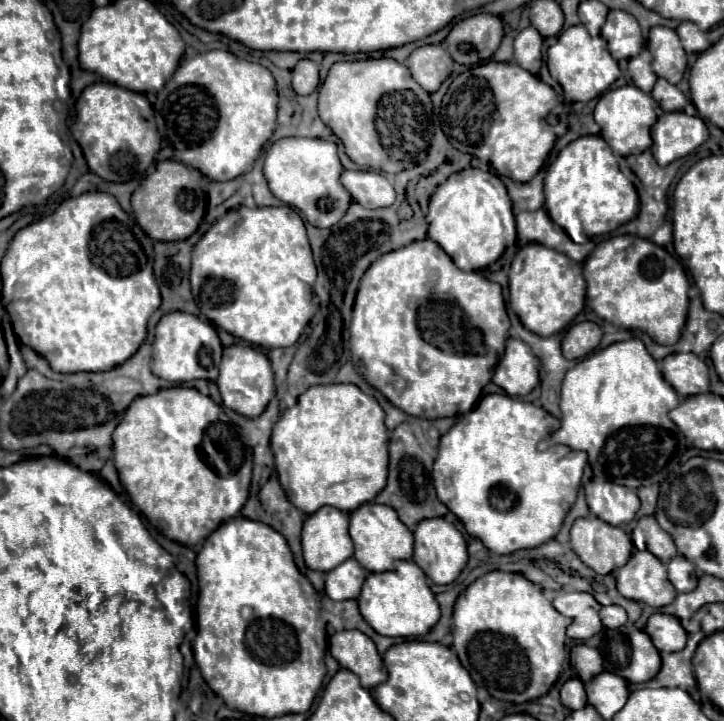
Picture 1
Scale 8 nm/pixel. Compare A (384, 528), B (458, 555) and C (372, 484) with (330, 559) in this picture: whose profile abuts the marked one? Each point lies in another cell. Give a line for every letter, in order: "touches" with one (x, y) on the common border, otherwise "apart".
A: touches (350, 535)
B: apart
C: touches (328, 505)

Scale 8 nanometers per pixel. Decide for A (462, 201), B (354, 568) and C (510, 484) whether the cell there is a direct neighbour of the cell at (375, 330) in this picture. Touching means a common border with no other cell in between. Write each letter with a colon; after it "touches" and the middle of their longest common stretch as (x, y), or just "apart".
A: touches (447, 254)
B: apart
C: touches (471, 409)

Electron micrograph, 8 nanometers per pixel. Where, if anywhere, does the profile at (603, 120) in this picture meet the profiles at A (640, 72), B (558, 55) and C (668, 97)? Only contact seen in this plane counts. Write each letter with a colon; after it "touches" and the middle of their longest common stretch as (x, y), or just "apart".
A: touches (639, 87)
B: touches (601, 94)
C: touches (657, 102)

